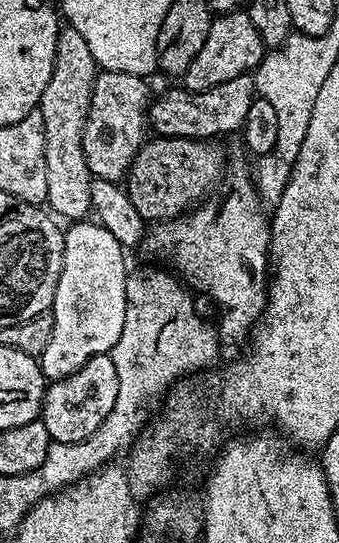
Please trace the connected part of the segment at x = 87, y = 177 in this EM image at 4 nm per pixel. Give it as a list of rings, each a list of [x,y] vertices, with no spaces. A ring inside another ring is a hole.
[[[60,27],[53,58],[53,74],[49,74],[49,86],[45,86],[37,110],[45,122],[45,178],[49,182],[45,204],[56,217],[64,216],[67,222],[82,221],[92,211],[93,177],[85,162],[81,138],[96,75],[97,65],[89,50],[89,42],[81,38],[76,28]]]

